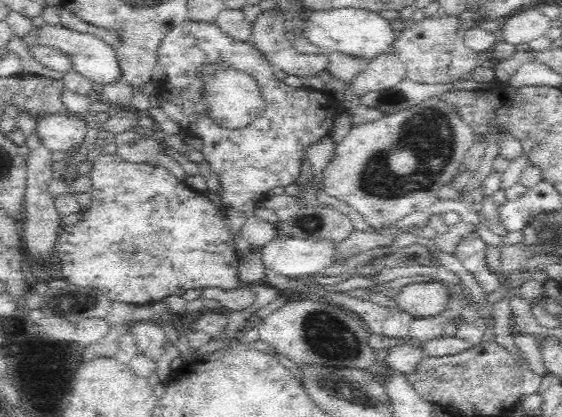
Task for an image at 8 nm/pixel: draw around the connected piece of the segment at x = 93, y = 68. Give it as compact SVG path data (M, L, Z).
M50 24L41 28L34 28L31 32L30 41L43 45L58 48L63 52L68 52L72 58L72 68L80 72L92 84L109 85L124 80L124 75L120 67L120 61L117 58L115 46L107 44L103 39L92 34L80 33L69 30L63 26Z

